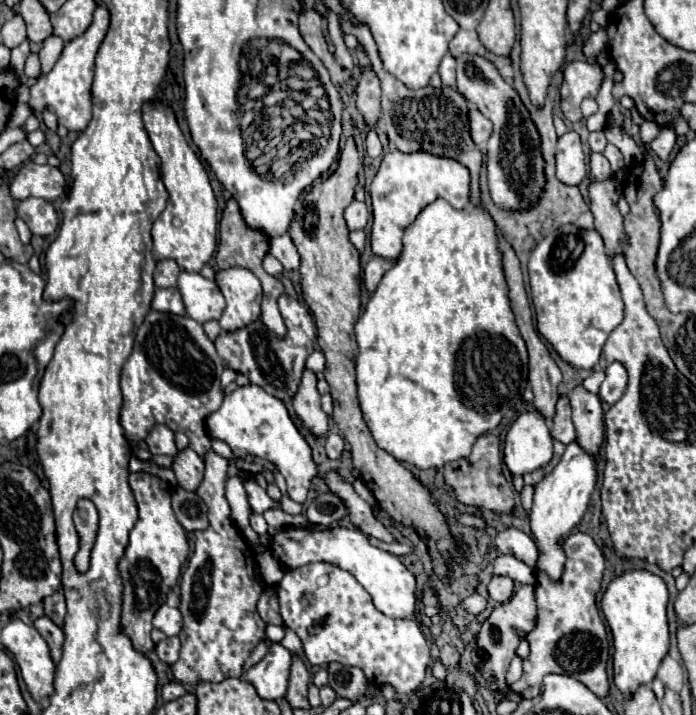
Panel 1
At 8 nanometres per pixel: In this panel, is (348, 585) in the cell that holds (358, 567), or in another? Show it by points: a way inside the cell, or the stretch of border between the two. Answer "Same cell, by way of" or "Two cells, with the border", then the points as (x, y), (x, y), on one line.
Two cells, with the border (316, 562), (329, 562), (342, 570), (346, 570), (346, 572), (350, 572), (364, 587), (364, 590), (370, 594), (374, 606), (379, 611)

